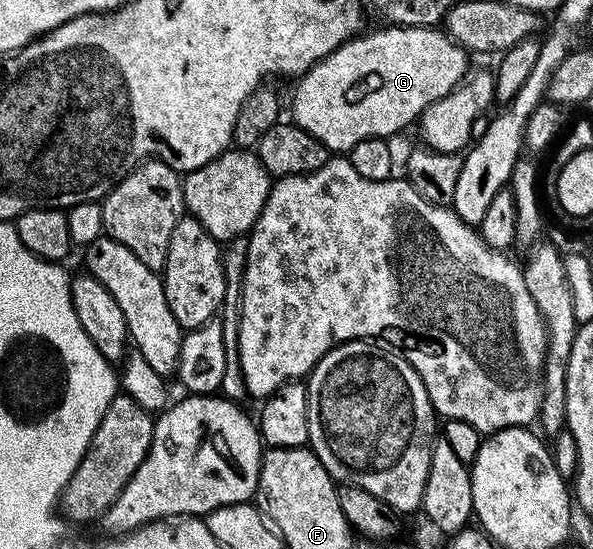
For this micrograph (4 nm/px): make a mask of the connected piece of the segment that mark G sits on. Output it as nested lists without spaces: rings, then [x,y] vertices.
[[[392,25],[386,29],[375,30],[372,34],[363,32],[350,38],[296,81],[299,83],[291,98],[290,117],[294,125],[321,140],[329,152],[349,152],[355,145],[370,138],[390,139],[390,134],[405,129],[411,121],[412,125],[427,111],[429,104],[450,94],[468,77],[468,51],[457,45],[442,29]]]

